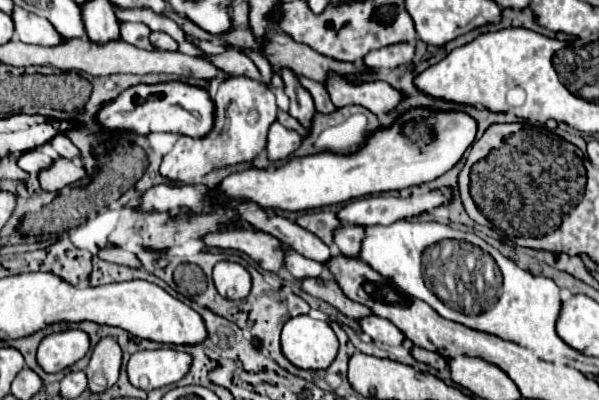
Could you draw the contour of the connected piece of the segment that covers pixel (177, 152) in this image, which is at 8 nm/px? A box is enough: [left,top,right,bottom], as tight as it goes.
[160,76,278,184]

